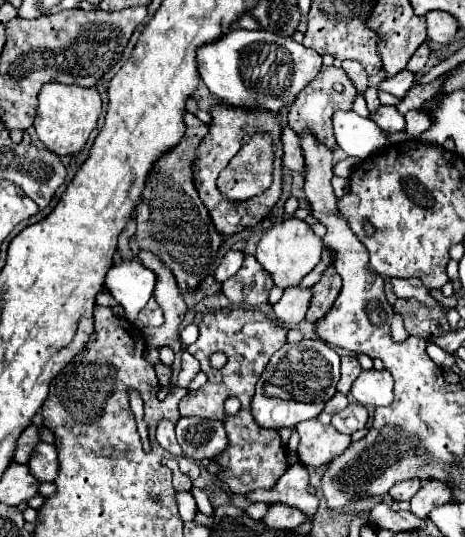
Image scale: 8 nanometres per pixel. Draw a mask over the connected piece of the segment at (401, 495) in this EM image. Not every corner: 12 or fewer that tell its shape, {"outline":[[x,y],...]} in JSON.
{"outline":[[405,479],[391,487],[389,497],[409,501],[419,489],[421,479]]}

